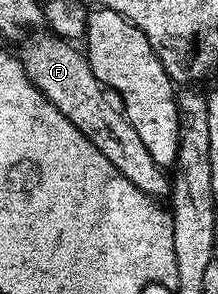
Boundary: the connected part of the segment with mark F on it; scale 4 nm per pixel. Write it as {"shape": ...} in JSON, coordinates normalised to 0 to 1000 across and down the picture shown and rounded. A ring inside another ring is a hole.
{"shape":[[[193,109],[142,112],[96,146],[106,156],[92,207],[138,282],[404,480],[440,490],[440,503],[459,503],[459,517],[477,517],[495,544],[514,544],[514,571],[532,571],[550,599],[606,612],[606,626],[624,626],[642,653],[688,663],[711,680],[739,677],[739,660],[743,670],[775,663],[784,609],[766,582],[725,565],[716,544],[697,544],[697,527],[683,524],[679,503],[661,503],[642,459],[624,452],[624,435],[606,435],[555,357],[518,330],[495,327],[468,282],[440,272],[390,180],[362,160],[353,170],[339,160],[353,153],[335,139],[225,109],[174,112]]]}

